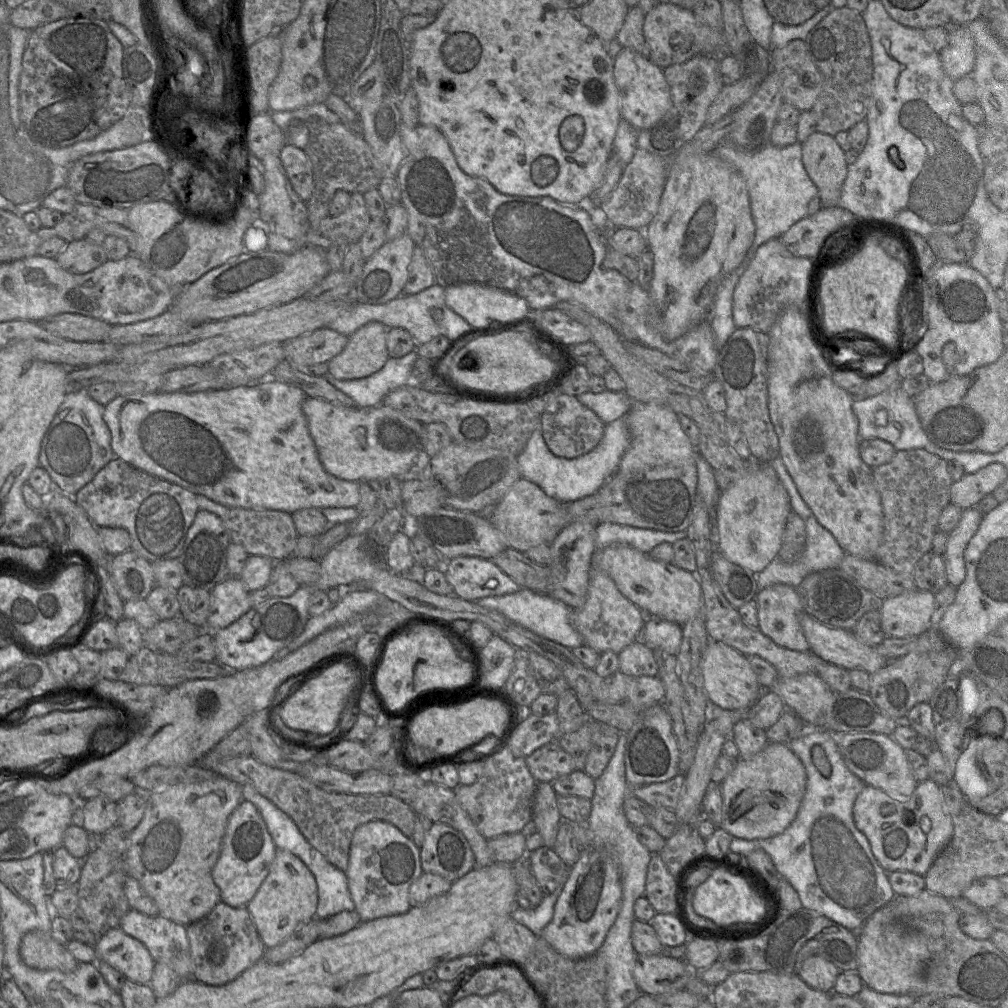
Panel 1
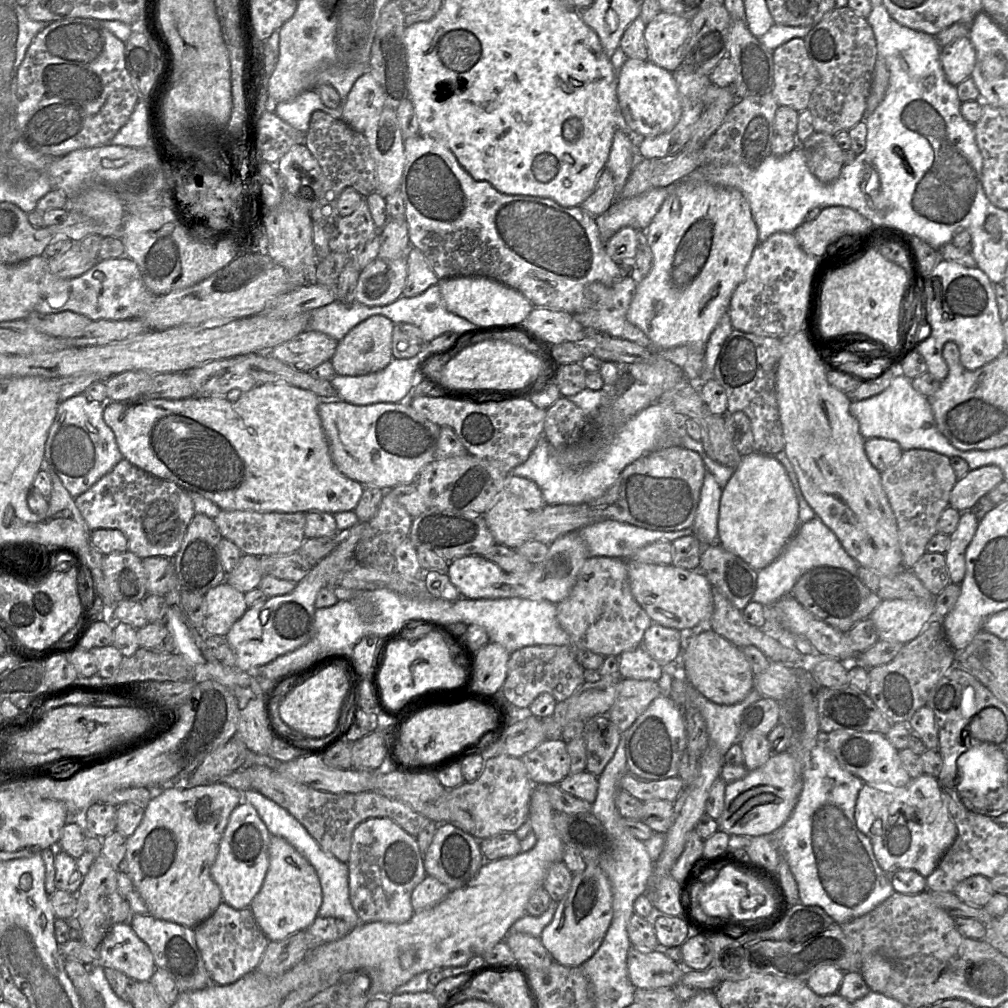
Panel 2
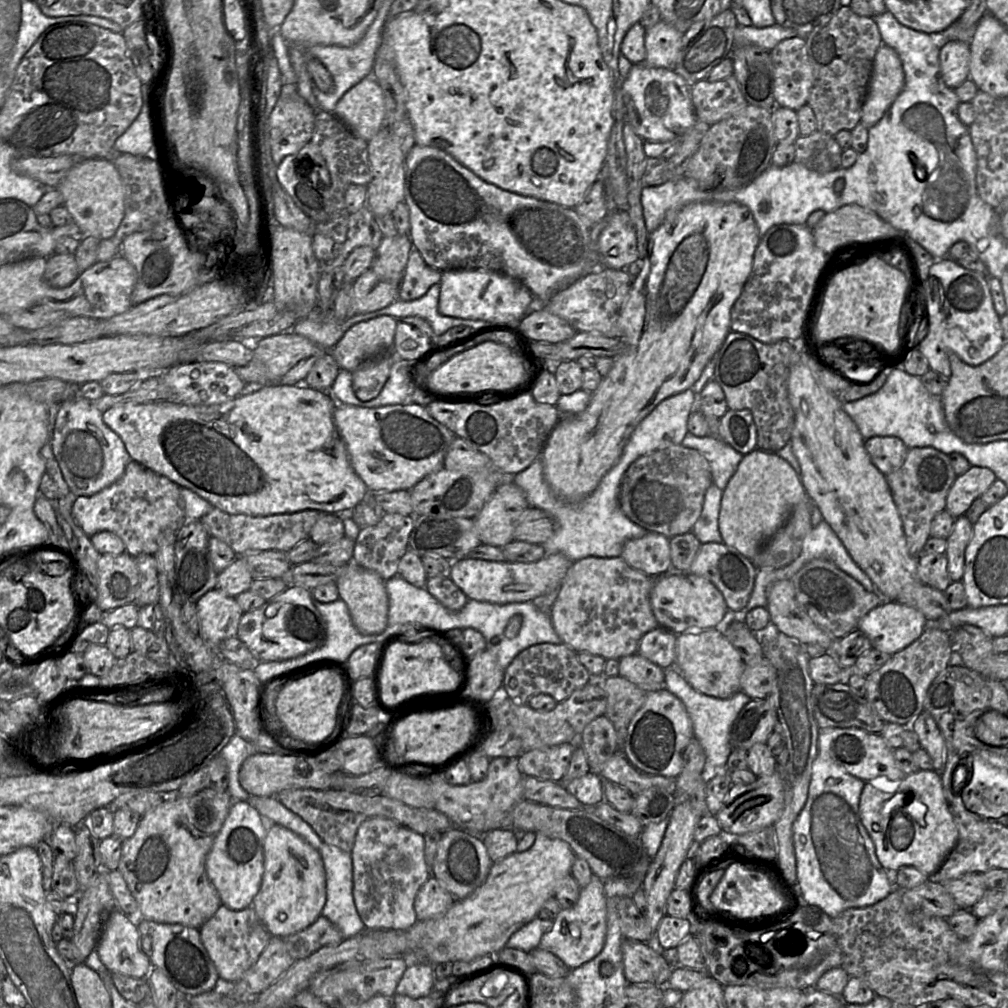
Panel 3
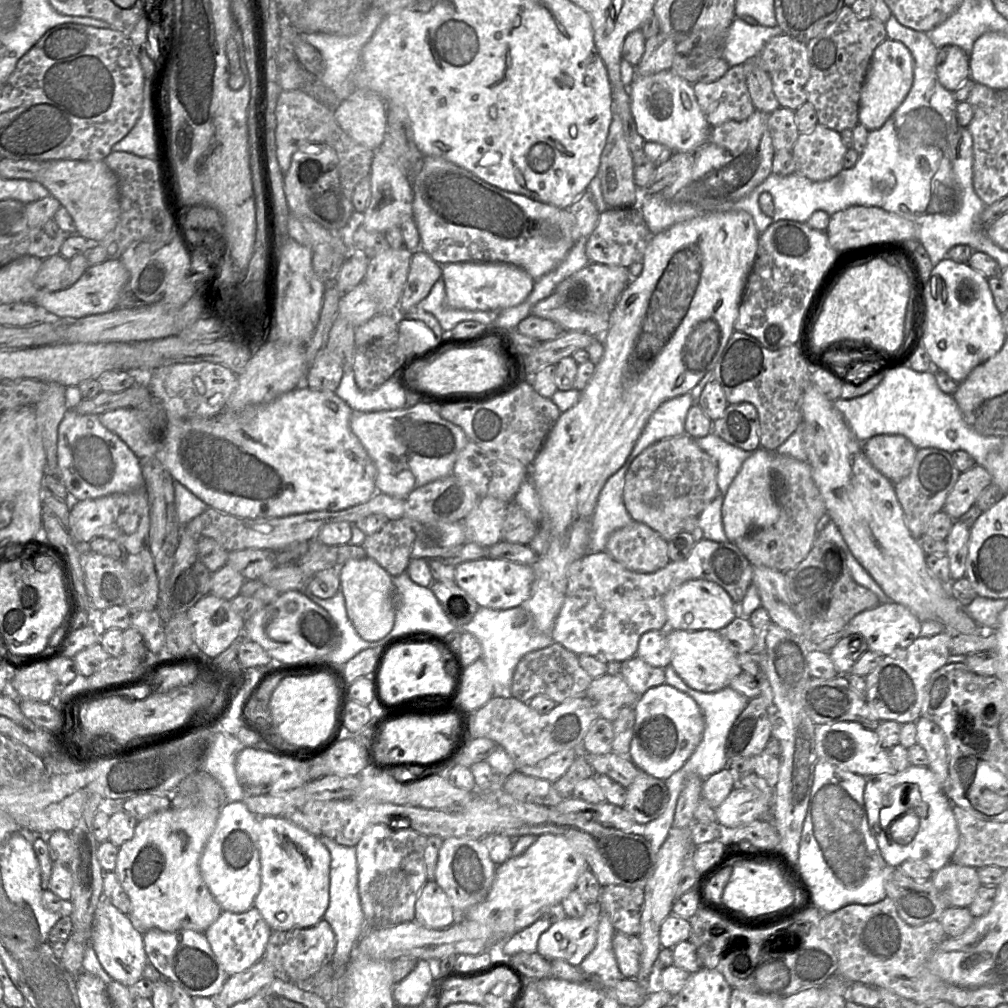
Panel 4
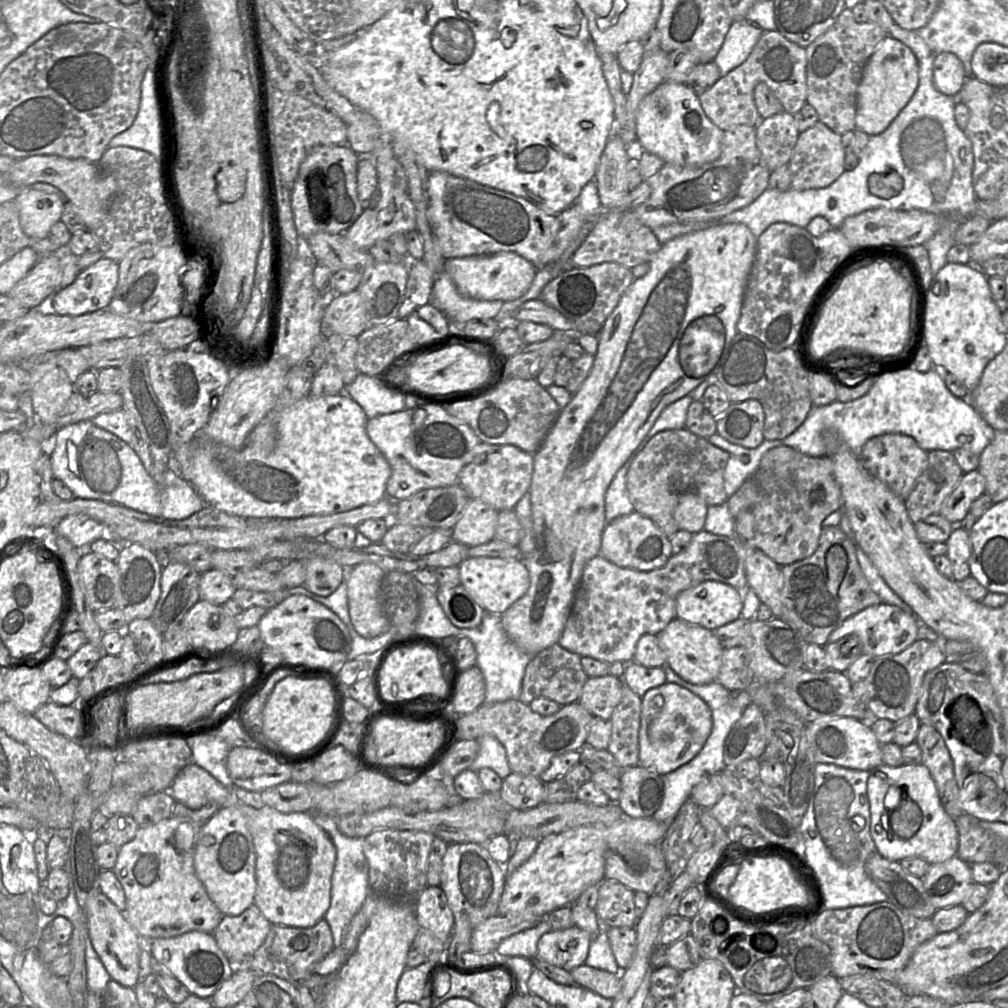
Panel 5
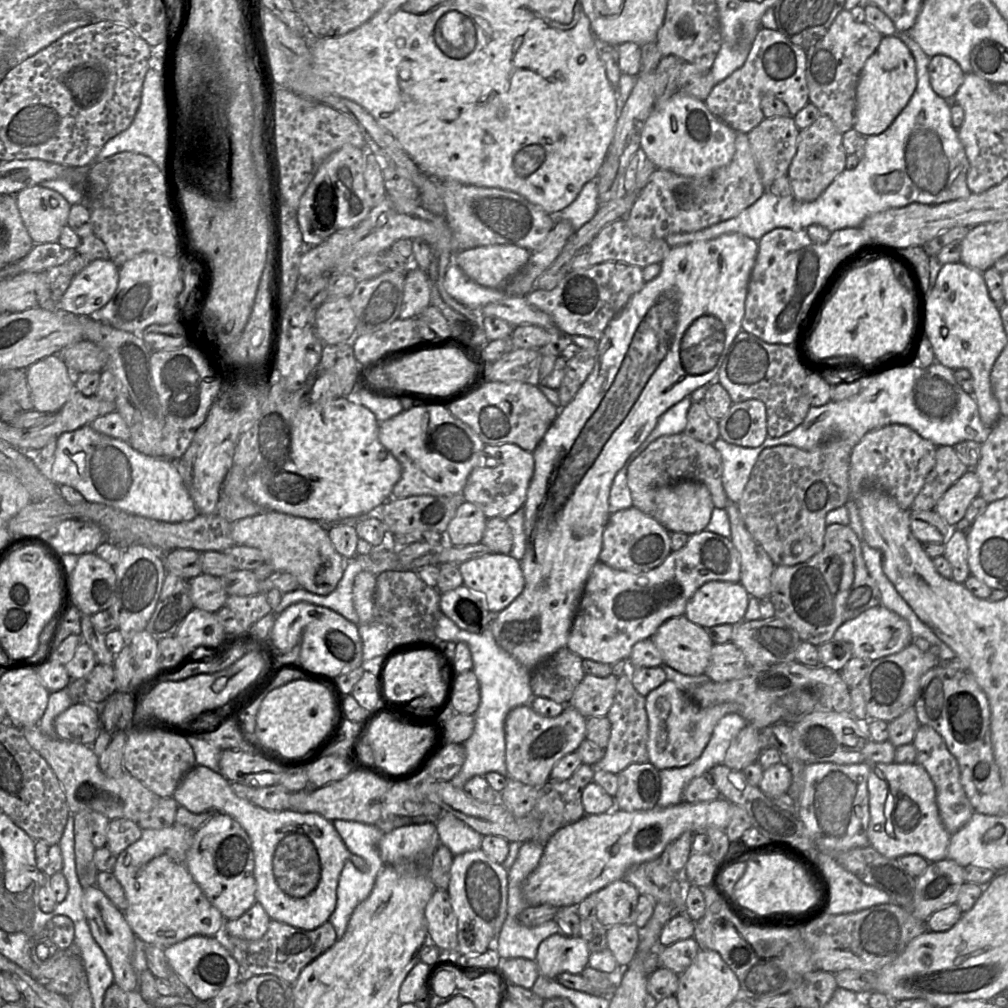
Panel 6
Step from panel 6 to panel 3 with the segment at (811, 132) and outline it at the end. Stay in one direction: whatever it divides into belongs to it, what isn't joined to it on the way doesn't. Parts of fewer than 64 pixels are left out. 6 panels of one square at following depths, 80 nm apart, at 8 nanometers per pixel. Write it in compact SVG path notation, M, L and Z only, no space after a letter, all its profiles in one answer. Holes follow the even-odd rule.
M816 130L809 136L799 136L795 143L795 162L820 174L841 167L843 149L835 137Z

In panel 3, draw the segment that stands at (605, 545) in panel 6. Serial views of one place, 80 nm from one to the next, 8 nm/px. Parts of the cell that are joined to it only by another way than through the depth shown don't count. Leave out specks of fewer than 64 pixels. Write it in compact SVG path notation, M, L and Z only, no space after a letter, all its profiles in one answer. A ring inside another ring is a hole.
M649 531L641 538L625 542L620 557L633 569L651 577L669 572L672 568L670 538Z

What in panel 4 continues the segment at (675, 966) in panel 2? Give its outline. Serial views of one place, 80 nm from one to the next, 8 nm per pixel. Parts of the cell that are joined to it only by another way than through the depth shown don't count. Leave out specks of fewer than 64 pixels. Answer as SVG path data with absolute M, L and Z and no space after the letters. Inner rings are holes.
M616 931L612 941L618 967L624 978L636 978L640 968L642 943L637 935Z

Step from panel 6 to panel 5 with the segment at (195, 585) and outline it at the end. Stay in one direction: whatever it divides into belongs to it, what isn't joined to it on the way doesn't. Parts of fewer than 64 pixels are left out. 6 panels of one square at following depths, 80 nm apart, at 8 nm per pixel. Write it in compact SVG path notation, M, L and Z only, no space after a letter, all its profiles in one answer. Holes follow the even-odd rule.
M211 569L201 575L199 582L200 600L223 606L236 591L232 577L220 570Z

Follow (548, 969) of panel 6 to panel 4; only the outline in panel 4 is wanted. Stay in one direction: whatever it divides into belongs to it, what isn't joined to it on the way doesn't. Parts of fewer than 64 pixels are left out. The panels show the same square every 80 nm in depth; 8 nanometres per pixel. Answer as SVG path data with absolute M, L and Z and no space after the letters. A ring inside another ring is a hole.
M595 902L587 904L581 918L566 917L553 923L540 935L536 952L547 960L562 959L579 966L596 946L601 915L601 905Z

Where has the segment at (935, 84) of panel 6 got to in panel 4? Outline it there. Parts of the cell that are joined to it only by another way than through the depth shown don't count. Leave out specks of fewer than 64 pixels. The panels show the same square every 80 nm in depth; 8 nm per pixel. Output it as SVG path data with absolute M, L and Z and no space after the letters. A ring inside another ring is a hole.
M945 45L938 50L936 71L940 84L955 92L970 79L970 57L957 45Z

